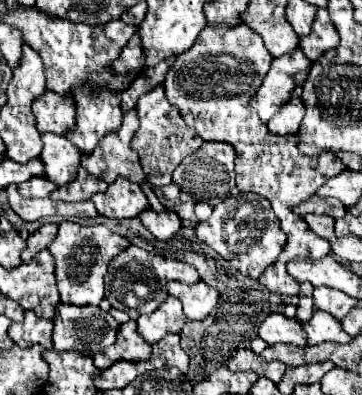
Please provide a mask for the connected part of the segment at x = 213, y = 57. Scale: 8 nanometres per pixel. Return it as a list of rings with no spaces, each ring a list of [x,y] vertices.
[[[208,24],[196,38],[196,44],[174,58],[172,68],[164,78],[164,92],[170,104],[182,110],[188,126],[198,130],[202,140],[234,146],[238,190],[256,192],[272,202],[272,210],[282,222],[288,242],[284,252],[258,282],[270,292],[294,296],[298,294],[300,284],[286,272],[288,260],[324,258],[330,252],[330,244],[316,236],[300,216],[292,214],[292,208],[310,198],[328,178],[346,170],[346,164],[332,152],[320,152],[318,156],[302,154],[296,150],[296,136],[272,136],[266,124],[256,116],[250,98],[260,88],[270,62],[272,56],[264,48],[264,42],[246,24],[236,24],[236,28],[228,28],[228,24]]]

